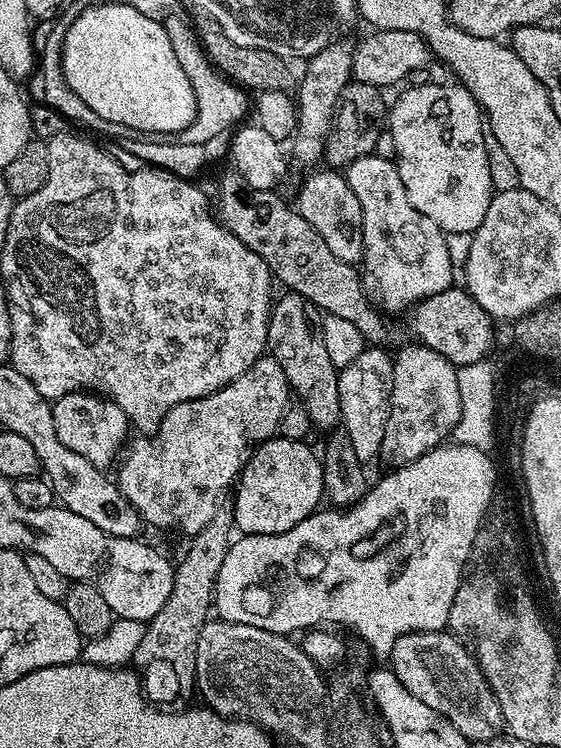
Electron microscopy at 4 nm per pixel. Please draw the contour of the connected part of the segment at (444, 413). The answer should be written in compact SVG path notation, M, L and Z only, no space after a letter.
M411 342L400 353L395 353L394 386L392 396L388 399L388 417L386 418L386 434L382 434L382 446L379 459L385 460L388 466L399 466L414 462L431 448L438 448L451 437L456 429L458 418L462 414L462 398L458 392L457 365L452 364L442 354L430 350L419 342Z

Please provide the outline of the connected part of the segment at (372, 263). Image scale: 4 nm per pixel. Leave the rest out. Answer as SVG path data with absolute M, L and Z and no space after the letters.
M375 154L371 156L363 156L362 158L355 160L353 164L348 165L346 175L350 190L354 190L354 195L356 195L358 198L358 202L362 202L362 234L364 235L362 279L364 282L364 293L368 295L369 300L376 305L377 309L385 314L404 311L404 313L407 313L409 309L419 304L421 300L430 298L442 290L453 287L454 280L452 280L452 256L450 253L448 253L449 237L437 226L437 224L430 222L430 218L426 218L426 214L418 214L418 210L414 210L414 206L410 206L410 198L406 198L406 186L402 186L402 178L396 169L395 159L387 160L386 158L382 158Z

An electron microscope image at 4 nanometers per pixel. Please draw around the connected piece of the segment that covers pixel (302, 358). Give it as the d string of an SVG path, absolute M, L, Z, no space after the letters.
M285 291L284 297L277 299L268 315L268 346L267 351L282 366L282 374L286 374L286 382L294 393L295 399L304 405L306 414L310 414L313 429L331 430L341 423L340 399L338 398L339 371L330 362L330 354L322 338L322 313L306 298L296 292Z

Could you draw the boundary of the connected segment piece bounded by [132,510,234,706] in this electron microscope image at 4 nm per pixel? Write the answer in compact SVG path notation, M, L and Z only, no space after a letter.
M221 510L201 532L187 541L184 561L175 565L174 590L170 590L166 606L162 606L162 610L158 610L158 614L147 621L142 642L138 642L138 650L132 656L132 664L142 681L144 695L157 706L175 705L172 703L179 696L196 688L198 638L214 612L216 579L228 553L230 537L233 535L231 532L234 532L234 521L227 511Z

